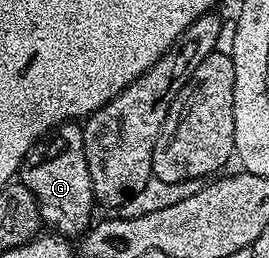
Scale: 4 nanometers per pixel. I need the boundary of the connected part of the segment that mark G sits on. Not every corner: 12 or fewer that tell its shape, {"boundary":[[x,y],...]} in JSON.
{"boundary":[[84,129],[36,141],[18,173],[45,229],[83,237],[97,203]]}

